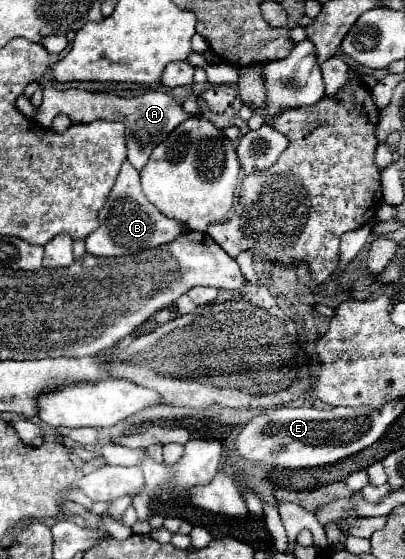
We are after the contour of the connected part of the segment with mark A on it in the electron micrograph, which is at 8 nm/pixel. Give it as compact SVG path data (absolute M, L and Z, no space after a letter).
M48 88L44 92L44 100L42 106L38 108L36 114L36 122L42 128L50 128L54 116L62 112L66 114L72 124L90 124L94 120L112 120L112 122L122 122L126 126L126 140L128 140L128 162L136 168L142 170L152 154L152 150L166 140L168 132L174 130L176 124L184 122L186 118L190 118L190 114L186 114L180 106L178 100L174 100L170 94L160 92L160 90L152 90L146 92L138 98L120 98L114 94L102 94L102 92L86 92L86 90L78 90L78 88L68 88L68 90L58 90L58 88Z

